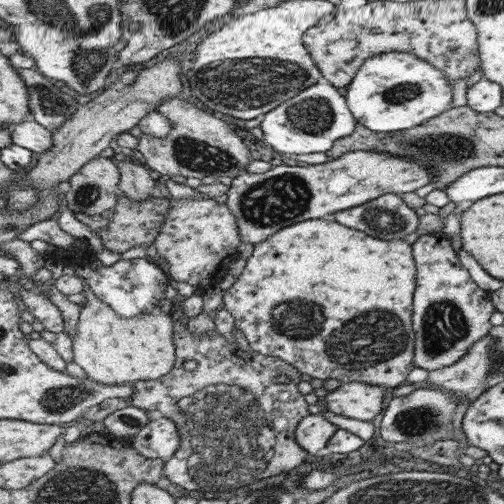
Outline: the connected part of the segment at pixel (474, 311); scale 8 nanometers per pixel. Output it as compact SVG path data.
M442 234L420 235L411 244L416 260L416 294L414 294L414 367L428 372L456 364L474 345L490 334L490 318L495 312L490 292L480 289L462 266L451 239Z

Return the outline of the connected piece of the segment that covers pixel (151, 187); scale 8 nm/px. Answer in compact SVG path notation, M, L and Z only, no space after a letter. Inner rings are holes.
M120 161L118 186L120 193L132 200L139 201L155 196L159 182L150 177L149 169L129 161Z

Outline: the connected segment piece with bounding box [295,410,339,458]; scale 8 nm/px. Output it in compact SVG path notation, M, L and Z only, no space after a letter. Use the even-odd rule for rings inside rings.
M312 411L295 427L296 444L300 445L311 457L327 446L330 438L339 429L328 421L320 411Z

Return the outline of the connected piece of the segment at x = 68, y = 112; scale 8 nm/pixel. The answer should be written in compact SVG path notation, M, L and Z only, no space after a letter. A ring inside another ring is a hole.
M19 68L17 73L28 90L32 118L49 131L60 128L82 108L83 101L76 94L63 92L36 68Z

